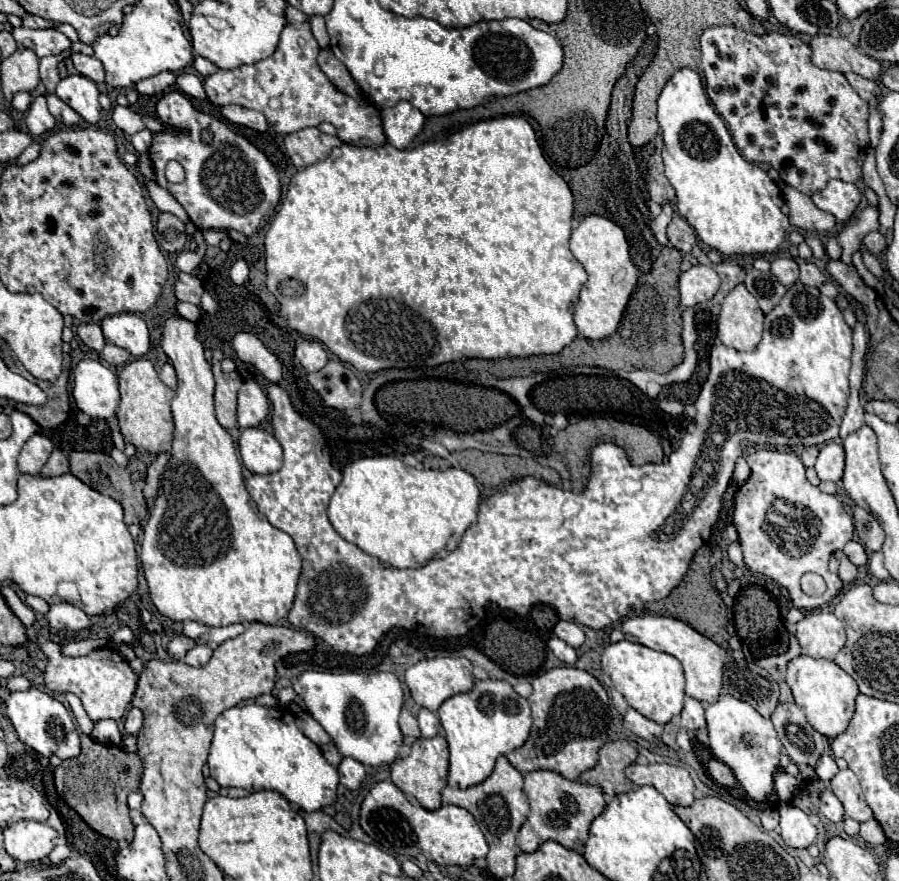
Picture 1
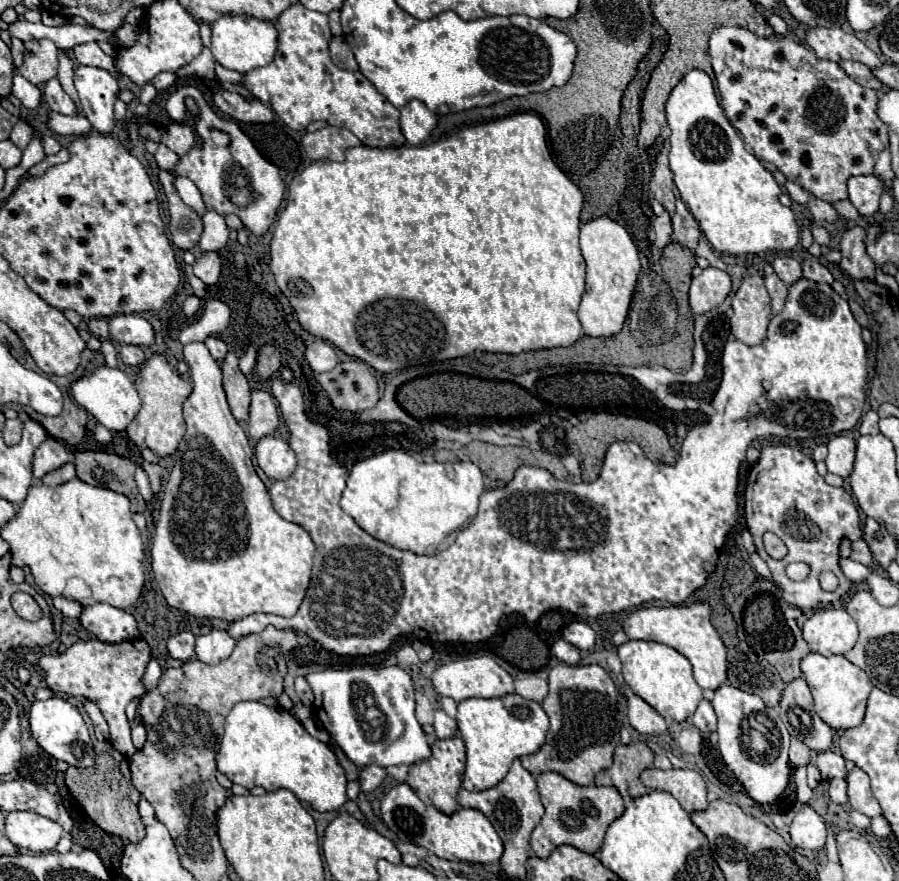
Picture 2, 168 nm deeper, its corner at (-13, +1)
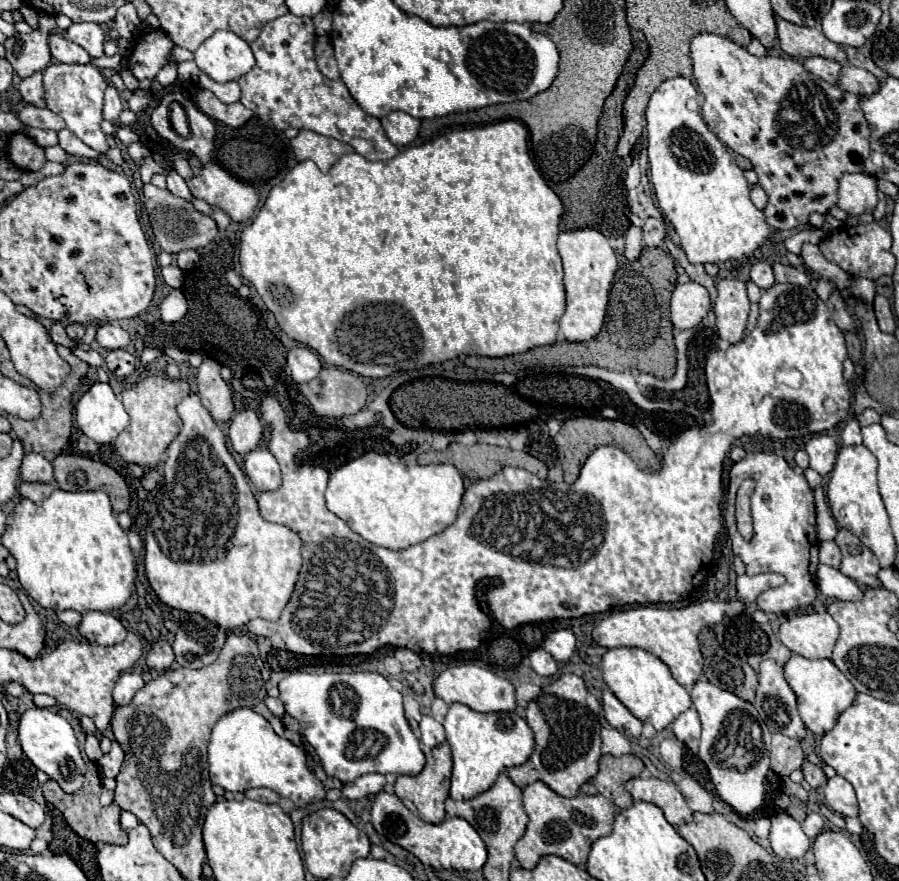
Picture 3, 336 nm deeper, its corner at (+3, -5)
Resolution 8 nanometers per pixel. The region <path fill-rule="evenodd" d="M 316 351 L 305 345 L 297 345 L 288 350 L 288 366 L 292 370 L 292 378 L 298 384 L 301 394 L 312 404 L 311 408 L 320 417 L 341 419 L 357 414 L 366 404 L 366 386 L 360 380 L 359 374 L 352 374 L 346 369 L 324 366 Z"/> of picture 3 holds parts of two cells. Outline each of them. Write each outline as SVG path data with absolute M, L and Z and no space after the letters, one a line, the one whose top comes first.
M297 345L288 350L288 366L292 370L294 382L299 384L319 376L324 362L316 351L305 345Z
M333 365L324 366L319 376L298 388L317 416L341 419L357 414L366 404L366 386L358 375Z

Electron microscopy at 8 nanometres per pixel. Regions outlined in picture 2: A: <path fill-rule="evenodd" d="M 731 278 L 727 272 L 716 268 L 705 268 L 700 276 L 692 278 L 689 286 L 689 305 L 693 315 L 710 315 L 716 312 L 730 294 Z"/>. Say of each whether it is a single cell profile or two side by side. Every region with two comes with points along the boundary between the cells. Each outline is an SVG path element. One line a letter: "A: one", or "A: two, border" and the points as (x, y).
A: one

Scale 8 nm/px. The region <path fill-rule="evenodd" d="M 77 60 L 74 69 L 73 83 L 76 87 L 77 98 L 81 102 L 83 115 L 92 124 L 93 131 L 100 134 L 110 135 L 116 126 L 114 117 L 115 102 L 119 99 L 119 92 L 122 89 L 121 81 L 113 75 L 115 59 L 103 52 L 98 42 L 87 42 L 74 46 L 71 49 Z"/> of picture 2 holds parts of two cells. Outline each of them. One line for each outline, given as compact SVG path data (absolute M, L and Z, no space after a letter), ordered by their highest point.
M87 42L71 49L77 65L94 66L114 73L115 59L103 52L98 42Z
M76 64L73 83L83 115L92 124L93 131L110 135L117 124L114 108L122 89L118 86L121 81L103 68Z

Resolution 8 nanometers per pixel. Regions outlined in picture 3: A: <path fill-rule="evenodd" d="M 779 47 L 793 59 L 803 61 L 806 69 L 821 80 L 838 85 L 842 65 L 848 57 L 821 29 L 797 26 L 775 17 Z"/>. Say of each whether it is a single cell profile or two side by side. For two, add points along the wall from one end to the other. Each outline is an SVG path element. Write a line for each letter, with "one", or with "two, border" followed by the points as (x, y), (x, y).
A: two, border (803, 61), (808, 57), (819, 55), (828, 59), (834, 59), (841, 65)

